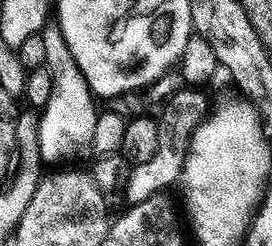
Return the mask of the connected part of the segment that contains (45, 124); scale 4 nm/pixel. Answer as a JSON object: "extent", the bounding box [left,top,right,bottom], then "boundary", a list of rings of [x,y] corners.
{"extent":[38,28,99,164],"boundary":[[[47,28],[41,33],[44,40],[46,67],[52,72],[52,97],[38,119],[40,156],[43,163],[70,164],[73,158],[82,158],[93,151],[92,132],[96,132],[99,107],[94,107],[96,95],[90,90],[88,80],[72,56],[72,48],[64,40],[61,30]]]}

